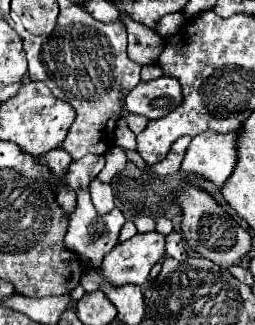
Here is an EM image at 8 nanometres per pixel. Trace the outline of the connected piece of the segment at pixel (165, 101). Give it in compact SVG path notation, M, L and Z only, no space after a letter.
M173 77L139 81L139 85L133 87L125 97L127 109L147 119L159 119L169 111L173 111L179 103L181 103L181 85Z

